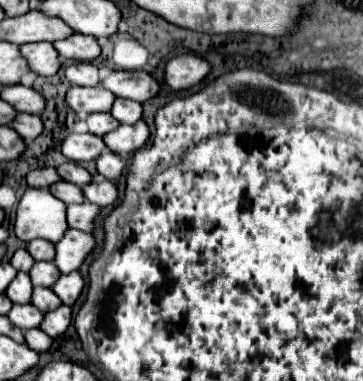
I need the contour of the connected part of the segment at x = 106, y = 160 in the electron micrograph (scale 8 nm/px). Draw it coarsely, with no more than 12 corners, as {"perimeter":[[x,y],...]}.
{"perimeter":[[110,149],[98,157],[98,173],[116,183],[126,161]]}

